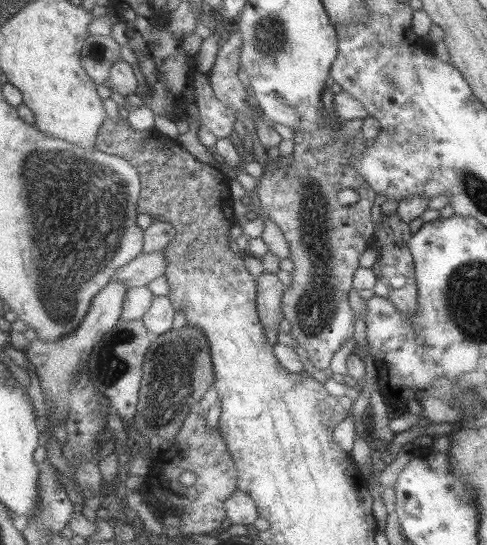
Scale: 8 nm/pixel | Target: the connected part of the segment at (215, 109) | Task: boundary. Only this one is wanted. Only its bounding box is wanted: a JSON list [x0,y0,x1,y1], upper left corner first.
[195,72,238,139]

